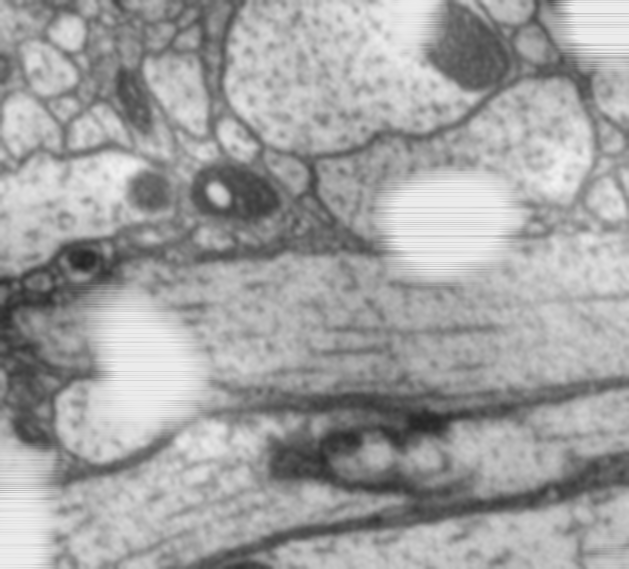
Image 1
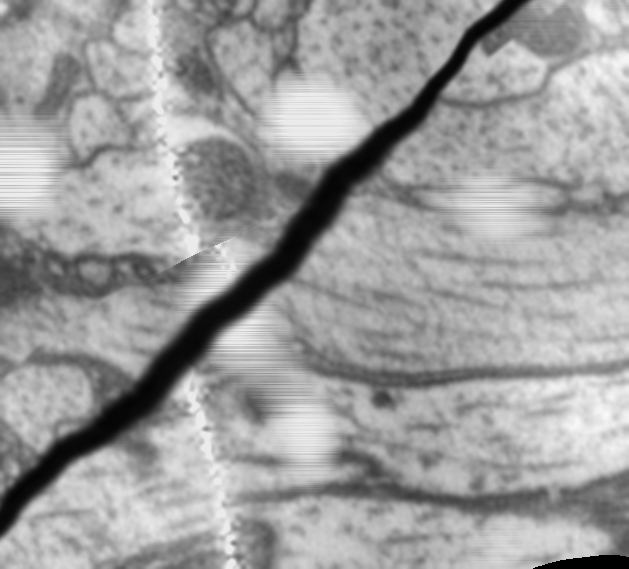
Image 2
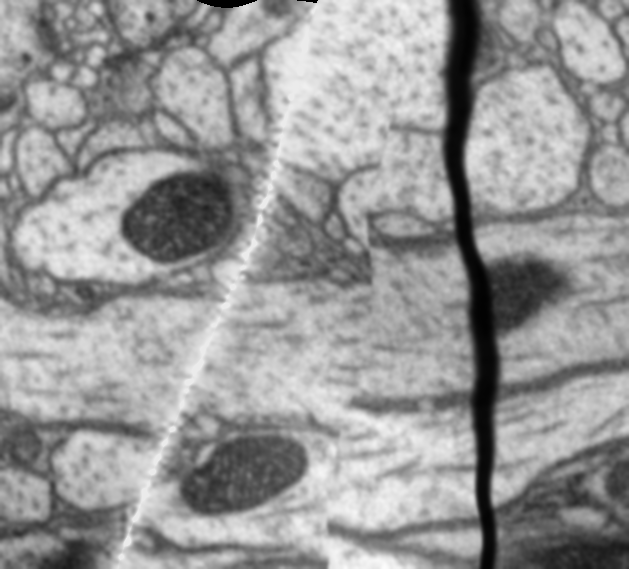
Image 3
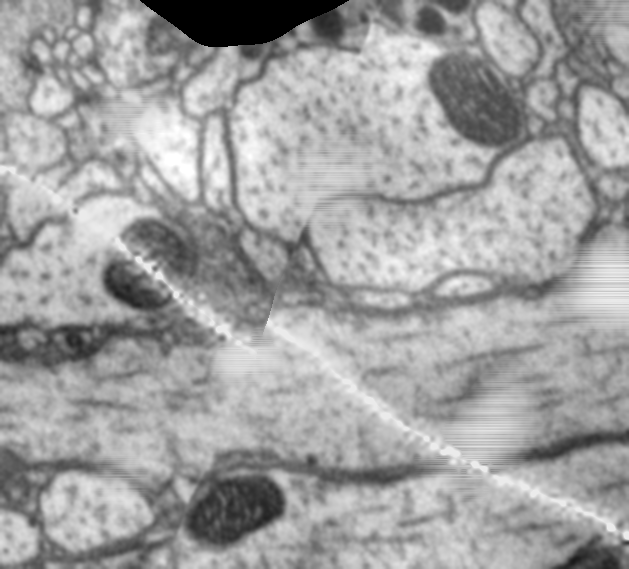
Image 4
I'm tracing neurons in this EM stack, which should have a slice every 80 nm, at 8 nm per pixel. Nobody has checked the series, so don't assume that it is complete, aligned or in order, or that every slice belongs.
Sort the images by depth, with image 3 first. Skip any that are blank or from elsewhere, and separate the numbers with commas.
3, 4, 2, 1

